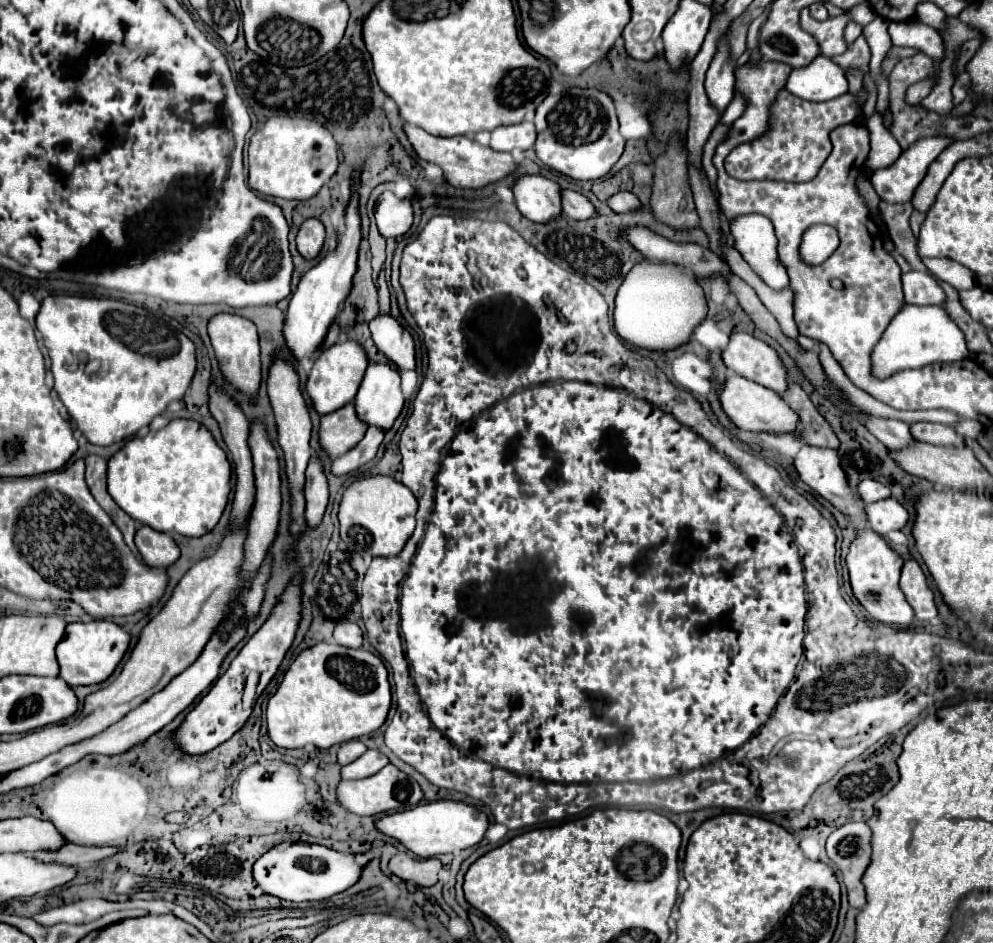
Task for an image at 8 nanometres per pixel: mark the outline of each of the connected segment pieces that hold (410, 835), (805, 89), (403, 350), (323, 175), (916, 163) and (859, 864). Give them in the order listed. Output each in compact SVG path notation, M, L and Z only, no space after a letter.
M434 801L434 803L416 805L414 809L386 815L376 823L376 827L382 833L398 839L414 855L424 857L424 859L436 857L442 853L458 853L466 847L480 843L484 839L488 825L490 825L490 821L488 821L486 813L482 813L480 809L476 809L472 805L460 803L460 801Z
M818 55L816 63L792 69L786 89L806 101L828 101L848 91L848 81L838 63Z
M390 315L376 317L370 323L372 339L378 351L396 367L396 369L416 369L416 349L412 335Z
M272 115L250 139L248 147L248 185L270 197L310 199L336 173L338 143L328 127L316 117Z
M946 137L920 139L908 151L902 151L900 159L886 167L878 169L872 175L872 187L888 203L906 203L912 199L916 187L924 179L930 163L950 145Z
M846 823L826 841L826 855L842 871L848 903L854 909L860 909L866 903L860 879L870 863L870 835L872 831L866 823Z

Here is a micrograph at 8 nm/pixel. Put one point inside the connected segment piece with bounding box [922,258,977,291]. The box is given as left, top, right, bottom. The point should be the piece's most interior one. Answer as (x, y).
(960, 277)

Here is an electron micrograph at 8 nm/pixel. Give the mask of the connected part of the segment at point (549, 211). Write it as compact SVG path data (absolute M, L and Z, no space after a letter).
M520 175L512 185L516 207L534 223L560 215L560 187L542 175Z

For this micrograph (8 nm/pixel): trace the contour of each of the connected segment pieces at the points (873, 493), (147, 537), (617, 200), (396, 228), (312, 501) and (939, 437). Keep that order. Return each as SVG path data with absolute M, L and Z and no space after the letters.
M870 479L860 481L858 493L860 493L860 497L862 497L864 503L876 503L876 501L892 497L892 493L890 493L890 489L886 485L882 485L878 481L870 481Z
M146 525L136 531L136 549L150 567L168 569L180 557L180 549L168 533L154 531Z
M620 191L620 193L612 195L608 199L608 205L616 213L634 213L634 211L638 211L642 207L640 199L634 193L628 193L628 191Z
M384 191L376 201L374 217L382 237L400 237L412 225L412 203L396 197L392 191Z
M310 459L306 469L306 521L310 529L316 529L324 517L328 505L328 483L326 475L322 473L322 465L316 459Z
M914 423L910 425L910 431L914 439L938 447L970 447L964 437L956 435L952 427L946 427L942 423Z

